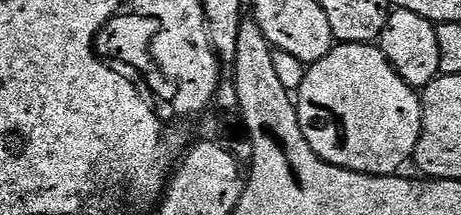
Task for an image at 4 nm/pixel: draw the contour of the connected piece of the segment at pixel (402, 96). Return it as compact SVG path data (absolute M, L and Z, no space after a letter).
M343 42L335 45L334 49L324 56L324 60L311 62L306 67L304 84L296 91L296 105L298 108L298 119L300 128L304 132L304 140L312 144L312 152L320 156L328 164L336 164L345 170L360 172L361 174L376 174L379 176L394 176L399 173L398 170L405 162L409 163L414 156L414 149L422 135L422 100L419 91L415 87L408 85L401 76L392 68L392 64L384 56L381 45L371 44L368 42Z

